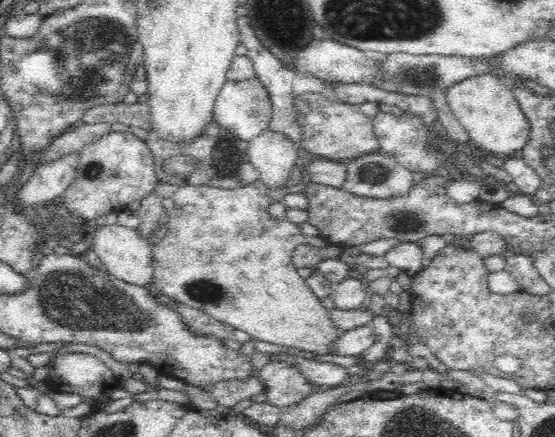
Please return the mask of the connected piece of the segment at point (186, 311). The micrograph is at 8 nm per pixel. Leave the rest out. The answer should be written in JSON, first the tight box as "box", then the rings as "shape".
{"box":[170,301,234,341],"shape":[[[178,301],[170,302],[170,305],[180,315],[180,318],[183,319],[184,324],[195,334],[208,334],[209,336],[220,338],[222,341],[229,338],[232,339],[234,328],[230,325],[221,323],[209,317],[206,313],[188,305],[178,303]]]}

